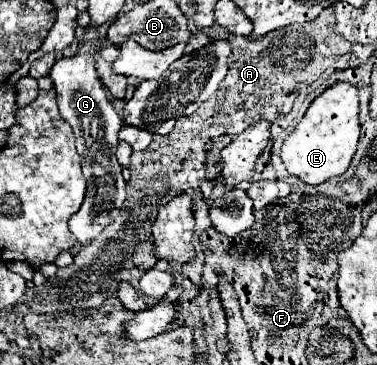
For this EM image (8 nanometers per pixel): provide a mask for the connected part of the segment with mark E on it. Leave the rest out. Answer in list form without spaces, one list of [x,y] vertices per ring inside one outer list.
[[[339,81],[317,95],[301,123],[283,141],[281,161],[289,175],[301,179],[307,185],[321,185],[331,177],[343,175],[355,155],[359,141],[359,91],[353,83]]]

